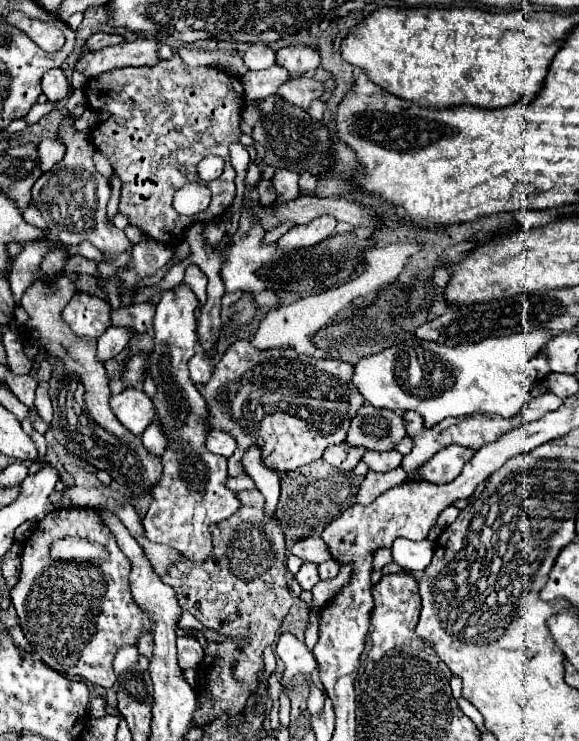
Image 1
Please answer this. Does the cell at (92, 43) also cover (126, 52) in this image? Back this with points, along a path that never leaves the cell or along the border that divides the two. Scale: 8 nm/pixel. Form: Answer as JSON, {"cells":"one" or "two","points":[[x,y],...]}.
{"cells":"two","points":[[88,51],[99,51],[104,47],[110,45],[117,45],[118,43],[121,43],[124,40]]}

